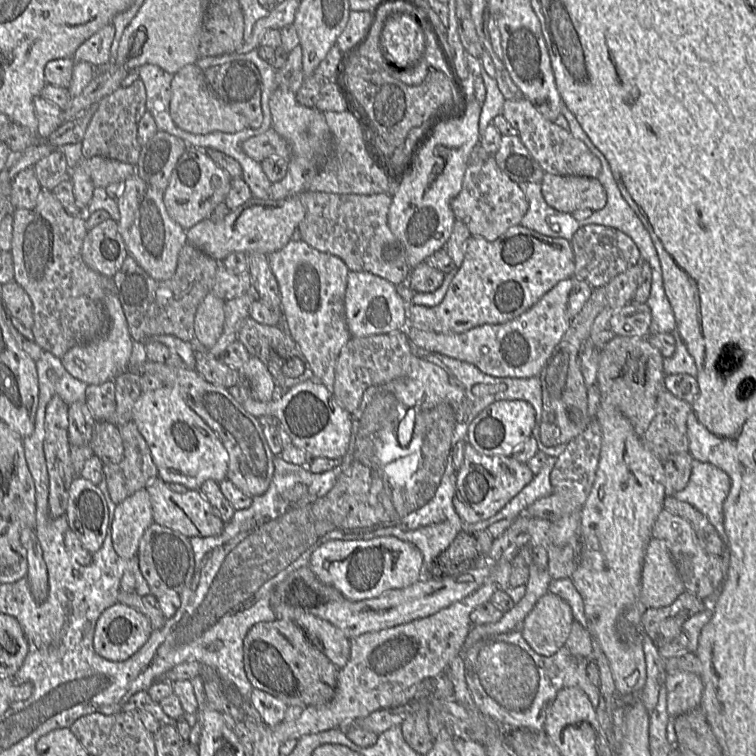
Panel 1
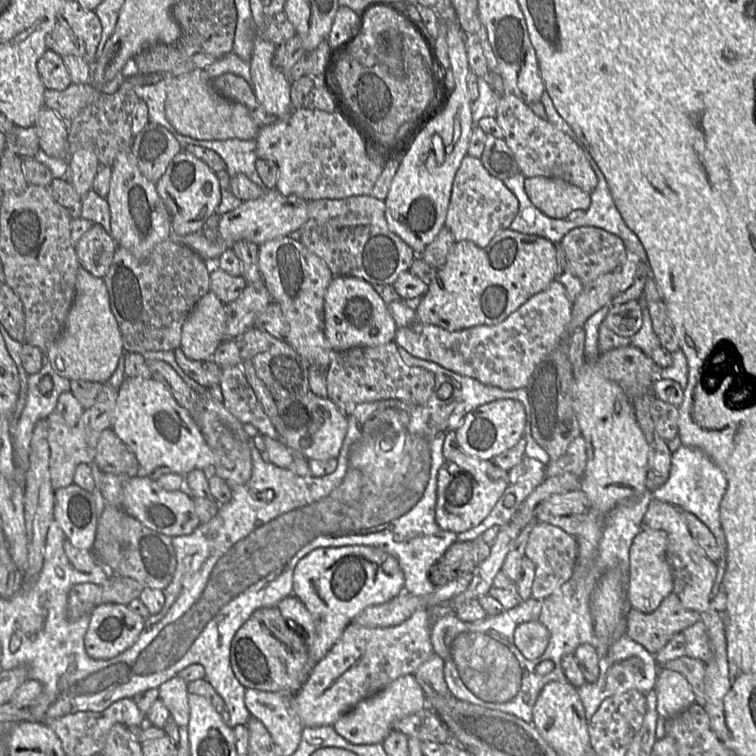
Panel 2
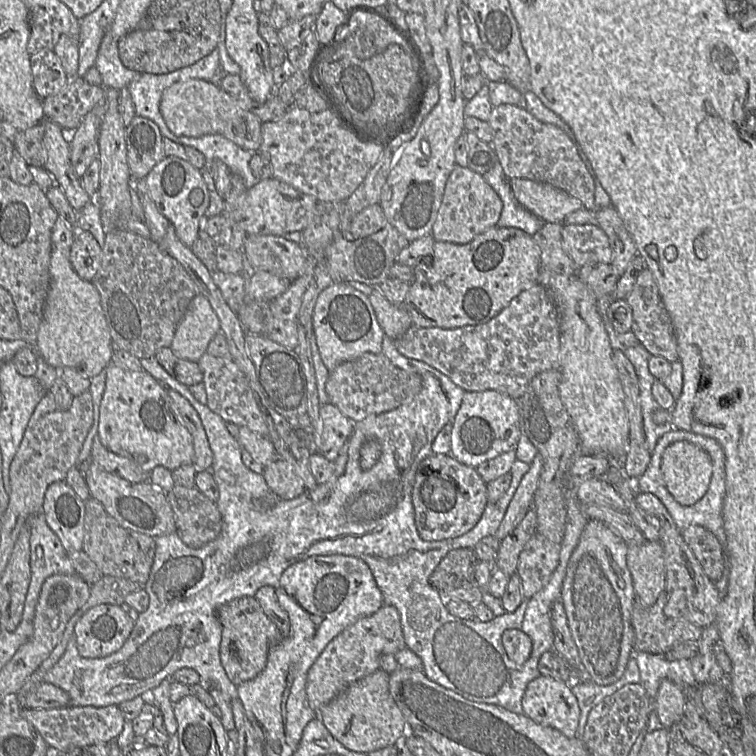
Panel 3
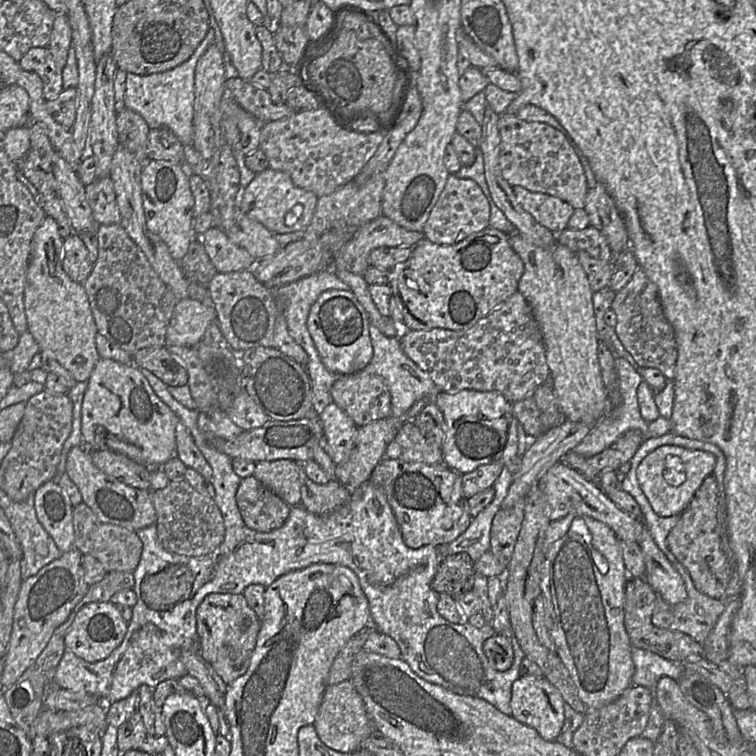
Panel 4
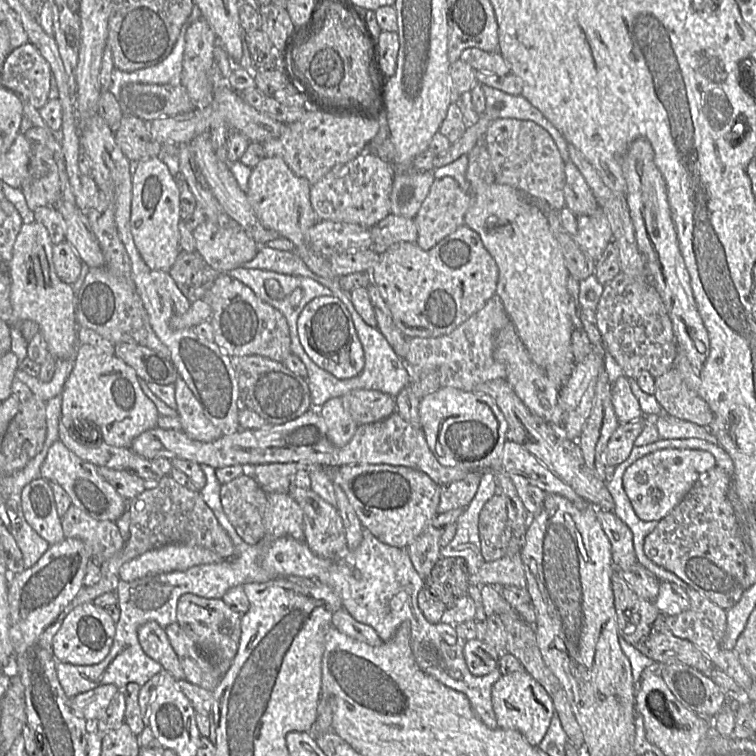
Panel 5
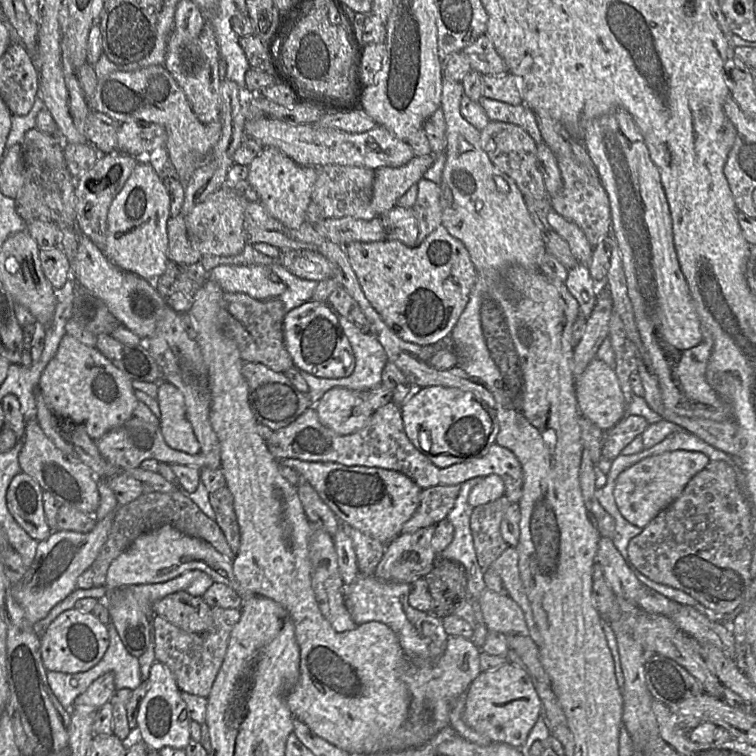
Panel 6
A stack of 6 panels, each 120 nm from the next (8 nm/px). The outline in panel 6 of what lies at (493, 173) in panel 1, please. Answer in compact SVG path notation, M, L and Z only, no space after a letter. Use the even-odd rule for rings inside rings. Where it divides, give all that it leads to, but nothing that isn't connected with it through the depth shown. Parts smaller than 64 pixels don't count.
M424 178L417 182L417 198L413 206L418 225L416 246L433 232L442 221L442 187Z

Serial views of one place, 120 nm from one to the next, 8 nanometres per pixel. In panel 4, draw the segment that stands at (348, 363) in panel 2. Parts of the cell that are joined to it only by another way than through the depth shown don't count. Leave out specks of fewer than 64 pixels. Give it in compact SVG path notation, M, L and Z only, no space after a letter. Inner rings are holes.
M360 370L340 375L332 385L333 403L340 407L359 428L384 419L391 413L391 395L382 377Z

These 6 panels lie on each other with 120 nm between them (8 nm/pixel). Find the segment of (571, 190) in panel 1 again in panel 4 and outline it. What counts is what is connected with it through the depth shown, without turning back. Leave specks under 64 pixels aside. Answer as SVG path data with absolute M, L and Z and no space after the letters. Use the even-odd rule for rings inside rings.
M512 186L512 191L520 206L540 225L553 233L560 233L567 228L574 208L560 198L532 192L521 186Z

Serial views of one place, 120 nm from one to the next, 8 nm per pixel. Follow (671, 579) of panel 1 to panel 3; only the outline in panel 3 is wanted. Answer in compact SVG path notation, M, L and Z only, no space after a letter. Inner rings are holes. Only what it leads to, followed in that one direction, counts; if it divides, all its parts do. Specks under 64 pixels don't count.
M660 540L645 541L640 545L627 546L627 566L631 573L635 600L644 607L652 606L665 591L664 549Z

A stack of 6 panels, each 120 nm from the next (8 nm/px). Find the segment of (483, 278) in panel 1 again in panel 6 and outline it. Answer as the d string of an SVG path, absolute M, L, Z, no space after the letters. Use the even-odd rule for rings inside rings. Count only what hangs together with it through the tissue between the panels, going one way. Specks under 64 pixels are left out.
M438 226L423 242L408 247L397 240L352 242L343 249L365 297L386 325L401 339L418 345L440 345L450 335L469 300L477 271L464 244Z

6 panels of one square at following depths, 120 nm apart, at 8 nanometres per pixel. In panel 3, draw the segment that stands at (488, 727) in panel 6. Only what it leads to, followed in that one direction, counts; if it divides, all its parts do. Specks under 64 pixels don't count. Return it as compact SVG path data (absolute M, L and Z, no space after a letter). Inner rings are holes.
M541 674L527 685L522 698L522 708L523 715L534 722L556 729L565 737L577 737L581 711L569 683Z

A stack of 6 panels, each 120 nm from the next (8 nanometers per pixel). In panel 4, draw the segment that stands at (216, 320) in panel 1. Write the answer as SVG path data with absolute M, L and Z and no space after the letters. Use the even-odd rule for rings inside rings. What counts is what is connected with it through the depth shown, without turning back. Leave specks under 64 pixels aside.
M190 297L179 301L173 311L166 345L192 348L202 341L207 327L216 321L214 308Z

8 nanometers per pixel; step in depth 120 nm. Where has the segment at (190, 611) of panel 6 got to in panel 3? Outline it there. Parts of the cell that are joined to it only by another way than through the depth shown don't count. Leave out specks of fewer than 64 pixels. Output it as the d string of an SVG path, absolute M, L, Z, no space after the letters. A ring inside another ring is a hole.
M242 597L223 604L217 609L216 615L222 625L221 664L231 682L239 686L243 682L254 679L263 671L270 650L285 635L266 616L254 597Z

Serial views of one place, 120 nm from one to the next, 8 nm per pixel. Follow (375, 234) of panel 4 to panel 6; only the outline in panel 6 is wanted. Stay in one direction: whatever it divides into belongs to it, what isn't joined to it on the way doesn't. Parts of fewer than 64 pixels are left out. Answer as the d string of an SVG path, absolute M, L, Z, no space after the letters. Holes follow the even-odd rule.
M395 205L385 215L377 216L377 217L382 217L382 219L383 219L383 227L384 227L384 231L385 231L386 240L397 240L408 247L416 246L416 240L418 238L419 232L418 232L417 220L416 220L413 208L404 208L404 207Z

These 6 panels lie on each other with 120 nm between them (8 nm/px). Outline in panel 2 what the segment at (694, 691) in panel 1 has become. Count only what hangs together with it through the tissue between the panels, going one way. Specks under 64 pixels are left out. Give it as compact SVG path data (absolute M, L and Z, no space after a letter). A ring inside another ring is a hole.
M662 667L656 682L657 711L660 717L670 719L696 702L687 679L680 673Z

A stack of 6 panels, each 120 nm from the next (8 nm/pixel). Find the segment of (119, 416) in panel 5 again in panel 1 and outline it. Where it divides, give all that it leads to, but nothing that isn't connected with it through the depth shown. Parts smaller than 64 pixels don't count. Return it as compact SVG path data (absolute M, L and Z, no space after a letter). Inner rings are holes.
M164 385L156 390L143 392L134 405L132 422L145 439L158 469L158 477L164 482L180 483L188 489L199 490L207 480L219 483L227 478L227 450L217 434L185 403L177 389Z

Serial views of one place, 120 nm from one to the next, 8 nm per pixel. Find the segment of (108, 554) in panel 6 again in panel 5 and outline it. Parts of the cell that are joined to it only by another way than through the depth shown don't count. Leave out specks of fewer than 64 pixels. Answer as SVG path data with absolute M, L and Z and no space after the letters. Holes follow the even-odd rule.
M171 476L160 479L159 485L145 490L126 503L129 516L129 538L123 548L113 557L100 564L101 578L91 587L83 587L67 606L73 610L83 603L93 602L97 597L108 592L115 592L119 582L120 567L143 553L168 544L186 544L209 549L223 559L234 555L234 545L220 526L212 510L202 499L198 491L192 491L178 484Z

